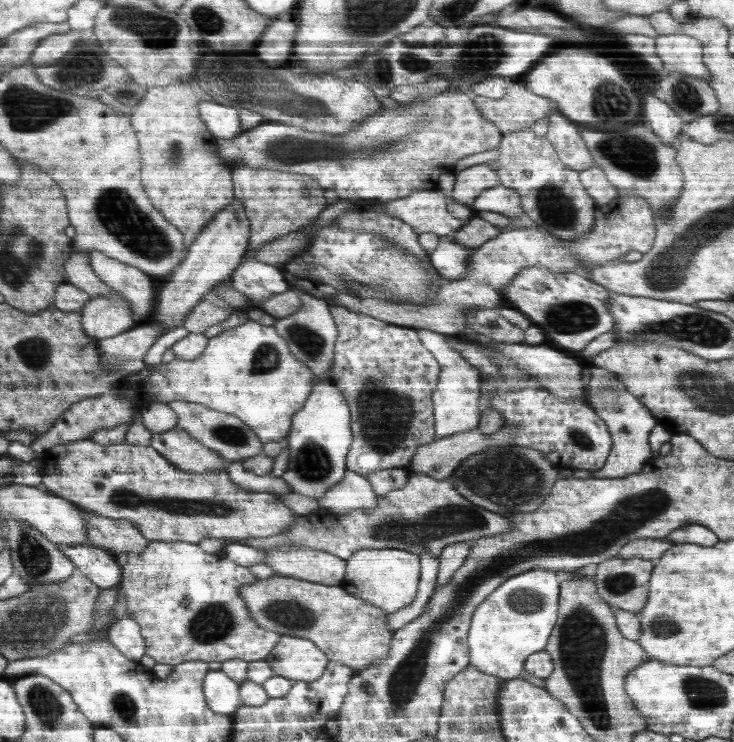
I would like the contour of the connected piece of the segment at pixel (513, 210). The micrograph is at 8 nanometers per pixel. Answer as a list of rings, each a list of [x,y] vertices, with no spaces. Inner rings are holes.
[[[498,184],[495,188],[485,191],[471,208],[474,212],[496,212],[512,220],[520,219],[525,214],[519,194],[504,187],[503,184]]]

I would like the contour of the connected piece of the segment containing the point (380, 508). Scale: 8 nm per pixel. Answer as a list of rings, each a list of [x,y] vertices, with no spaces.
[[[409,471],[409,479],[402,488],[379,495],[378,506],[348,511],[346,515],[334,515],[316,511],[299,515],[299,521],[286,533],[252,538],[247,541],[252,547],[308,547],[314,550],[335,553],[344,560],[362,549],[400,549],[412,554],[428,552],[439,558],[446,545],[460,541],[474,541],[482,536],[492,536],[512,530],[512,522],[506,517],[476,506],[467,497],[460,495],[450,480],[436,480]]]

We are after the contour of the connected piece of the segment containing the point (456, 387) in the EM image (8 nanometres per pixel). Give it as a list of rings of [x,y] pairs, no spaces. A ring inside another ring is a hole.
[[[425,329],[418,330],[420,341],[431,351],[435,359],[442,366],[439,375],[438,386],[432,395],[434,401],[435,434],[437,438],[444,438],[462,432],[468,432],[468,420],[470,424],[480,418],[481,408],[478,408],[478,391],[481,390],[481,378],[479,370],[464,360],[456,350],[452,350],[449,336]]]

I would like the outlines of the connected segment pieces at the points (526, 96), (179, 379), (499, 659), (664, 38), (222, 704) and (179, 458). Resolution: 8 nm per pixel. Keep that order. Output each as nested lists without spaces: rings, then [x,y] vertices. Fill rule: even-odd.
[[[516,84],[506,88],[506,94],[498,100],[488,96],[473,96],[476,108],[498,126],[502,134],[510,134],[531,128],[532,124],[540,118],[546,118],[555,112],[554,102],[544,96],[538,96],[527,86]]]
[[[249,319],[246,324],[210,338],[208,346],[194,360],[184,360],[175,356],[170,363],[148,365],[139,373],[128,376],[120,388],[120,396],[128,398],[138,409],[160,402],[170,405],[174,400],[207,405],[208,408],[216,409],[218,412],[238,416],[244,424],[248,424],[248,428],[252,428],[252,432],[259,437],[262,444],[268,444],[280,441],[290,434],[294,416],[314,390],[314,380],[312,370],[291,352],[287,340],[279,336],[278,330]]]
[[[536,568],[536,570],[524,572],[524,574],[505,580],[475,610],[474,618],[471,620],[470,634],[467,638],[471,650],[470,666],[478,669],[479,672],[499,677],[502,680],[522,676],[526,658],[534,652],[543,650],[552,629],[554,629],[556,614],[558,614],[558,592],[560,592],[560,584],[556,580],[556,574],[550,570],[544,570],[544,568]]]
[[[658,34],[656,54],[668,72],[682,72],[710,84],[710,72],[704,62],[703,46],[698,38],[686,34]]]
[[[222,670],[209,671],[203,685],[203,694],[215,714],[233,716],[242,707],[242,688]]]
[[[179,426],[171,428],[170,431],[155,433],[149,445],[183,472],[192,474],[222,472],[231,464],[230,460],[212,451],[207,445],[200,444]]]

